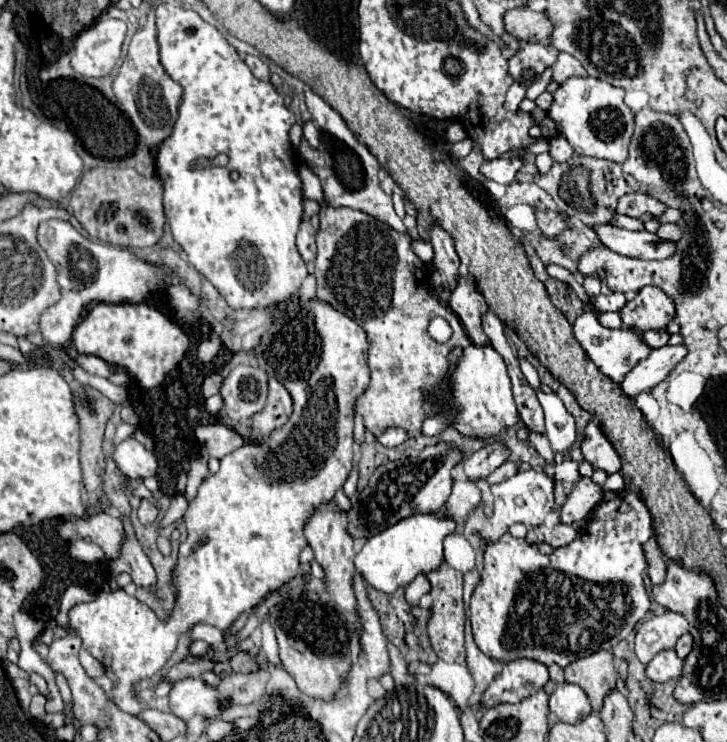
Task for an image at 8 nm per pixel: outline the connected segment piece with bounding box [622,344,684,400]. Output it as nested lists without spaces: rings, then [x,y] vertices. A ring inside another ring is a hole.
[[[684,344],[680,346],[664,346],[652,350],[652,354],[642,360],[622,382],[622,392],[636,400],[640,392],[650,392],[654,386],[658,386],[666,374],[672,372],[672,368],[684,358]]]

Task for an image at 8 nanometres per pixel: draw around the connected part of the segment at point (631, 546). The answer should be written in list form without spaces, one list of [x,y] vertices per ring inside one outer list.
[[[620,492],[614,500],[602,502],[596,508],[588,532],[572,544],[556,548],[550,556],[526,540],[510,536],[510,532],[500,536],[498,542],[488,542],[484,548],[484,570],[470,600],[470,622],[478,648],[500,662],[532,658],[546,666],[558,664],[560,668],[598,650],[612,650],[634,630],[636,622],[642,620],[650,608],[650,598],[644,588],[646,560],[642,544],[652,534],[652,516],[640,496]]]

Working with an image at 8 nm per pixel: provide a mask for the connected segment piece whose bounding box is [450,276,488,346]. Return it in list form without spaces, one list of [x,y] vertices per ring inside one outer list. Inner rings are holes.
[[[460,276],[458,286],[452,292],[452,302],[450,308],[456,312],[456,316],[460,318],[460,322],[464,324],[472,344],[476,346],[486,346],[488,344],[488,336],[484,336],[482,328],[480,328],[480,316],[488,310],[486,300],[482,294],[478,294],[474,280],[468,276]]]

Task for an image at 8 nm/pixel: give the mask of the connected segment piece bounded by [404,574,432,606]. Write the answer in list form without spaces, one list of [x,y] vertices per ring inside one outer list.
[[[418,574],[406,588],[404,588],[404,592],[406,592],[406,600],[408,600],[408,604],[412,604],[412,606],[418,606],[418,602],[420,602],[420,598],[426,594],[426,592],[430,592],[430,582],[428,582],[428,578],[424,576],[424,574]]]

